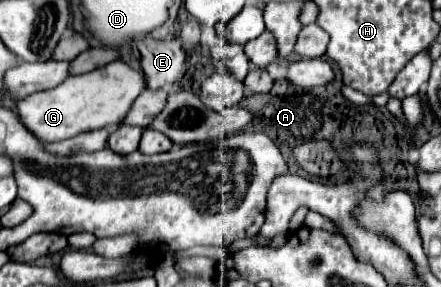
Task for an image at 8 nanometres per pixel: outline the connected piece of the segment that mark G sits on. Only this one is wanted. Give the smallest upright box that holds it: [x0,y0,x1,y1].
[16,60,144,142]

